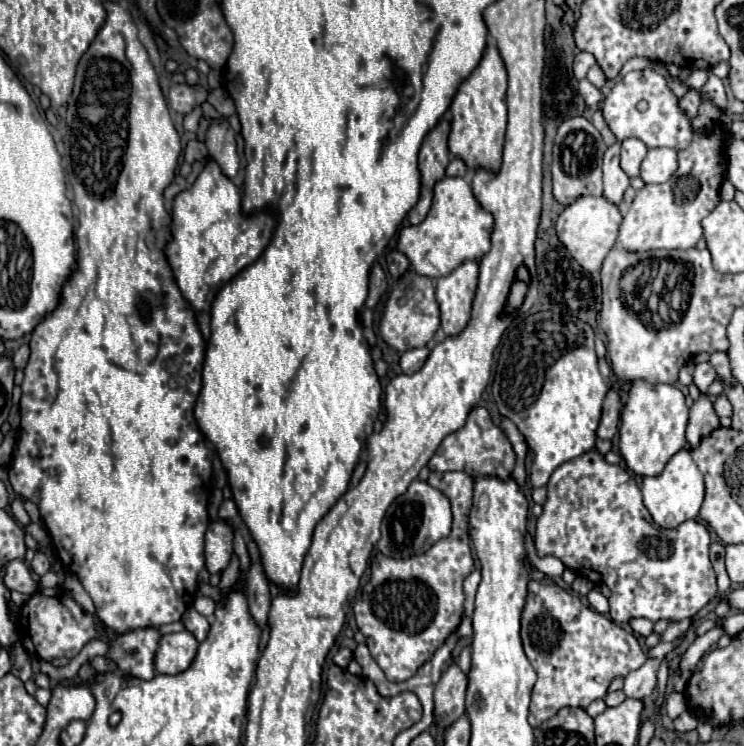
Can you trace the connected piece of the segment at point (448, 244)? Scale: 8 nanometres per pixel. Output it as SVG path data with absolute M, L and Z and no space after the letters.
M445 177L435 185L435 195L427 217L419 225L403 227L397 241L397 251L407 255L411 267L425 277L439 279L449 275L465 261L479 261L491 247L489 231L493 227L491 213L483 211L469 183L461 177Z

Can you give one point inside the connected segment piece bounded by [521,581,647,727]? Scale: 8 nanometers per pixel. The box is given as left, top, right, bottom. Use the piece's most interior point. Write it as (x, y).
(576, 652)

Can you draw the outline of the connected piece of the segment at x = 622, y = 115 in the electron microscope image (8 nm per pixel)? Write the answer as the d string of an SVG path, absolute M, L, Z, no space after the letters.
M649 67L631 71L619 83L615 83L611 93L603 99L601 111L617 141L637 137L647 147L671 147L675 151L681 151L693 139L691 119L681 109L679 97L669 89L667 81Z

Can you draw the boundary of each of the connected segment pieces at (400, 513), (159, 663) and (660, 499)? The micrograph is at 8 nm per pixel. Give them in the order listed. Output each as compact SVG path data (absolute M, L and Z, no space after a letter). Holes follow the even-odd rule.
M415 479L405 491L405 495L397 499L387 511L383 525L381 525L381 539L377 543L377 549L387 557L409 559L413 555L423 553L439 539L445 539L449 533L451 533L449 499L439 489L433 489L429 483ZM401 503L405 505L405 509L401 509Z
M189 631L163 635L157 655L155 655L157 673L177 675L185 671L191 665L197 653L197 647L199 647L199 641Z
M681 449L679 453L675 453L669 459L669 463L665 465L661 475L645 477L641 491L643 491L643 503L649 509L653 521L665 529L673 529L673 527L679 527L687 519L695 519L699 515L701 503L705 499L703 475L697 469L697 465L691 459L691 453L687 449Z

